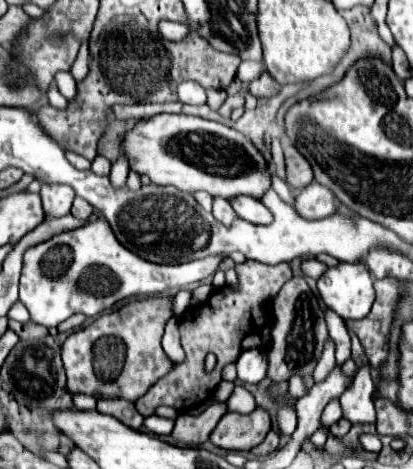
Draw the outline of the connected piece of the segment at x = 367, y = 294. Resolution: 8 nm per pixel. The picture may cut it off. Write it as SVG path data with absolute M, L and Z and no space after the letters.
M345 264L329 268L317 280L319 294L327 308L337 312L345 322L361 320L369 314L375 300L373 280L365 264Z

